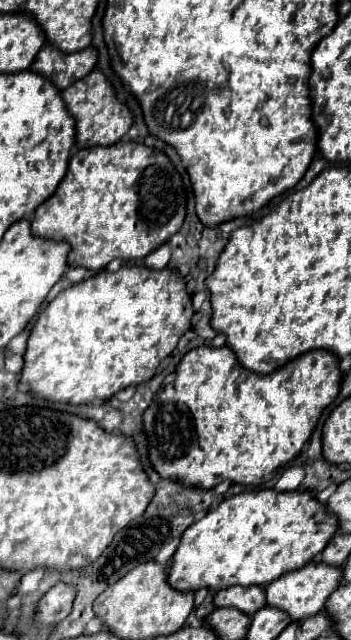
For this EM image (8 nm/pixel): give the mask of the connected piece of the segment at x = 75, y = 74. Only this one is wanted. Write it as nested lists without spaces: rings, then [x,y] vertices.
[[[43,46],[31,70],[53,80],[59,90],[65,90],[73,82],[87,76],[95,64],[97,50],[93,46],[81,50],[81,54],[61,54],[61,50],[53,50],[53,46]]]

